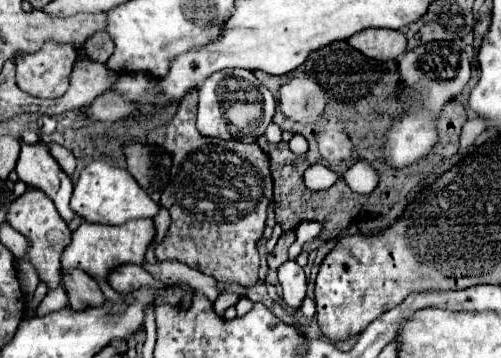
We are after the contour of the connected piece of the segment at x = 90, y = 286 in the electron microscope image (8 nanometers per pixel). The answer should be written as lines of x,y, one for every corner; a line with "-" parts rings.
78,268
62,270
62,286
64,286
70,306
74,310
94,308
94,306
102,306
106,302
96,280

